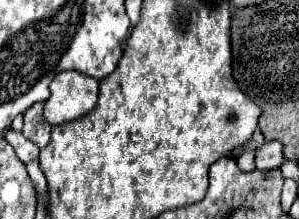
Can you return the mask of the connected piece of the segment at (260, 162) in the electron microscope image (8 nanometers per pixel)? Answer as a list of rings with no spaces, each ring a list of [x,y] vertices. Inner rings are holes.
[[[265,142],[255,152],[255,166],[257,170],[275,170],[283,164],[283,146],[281,142]]]

